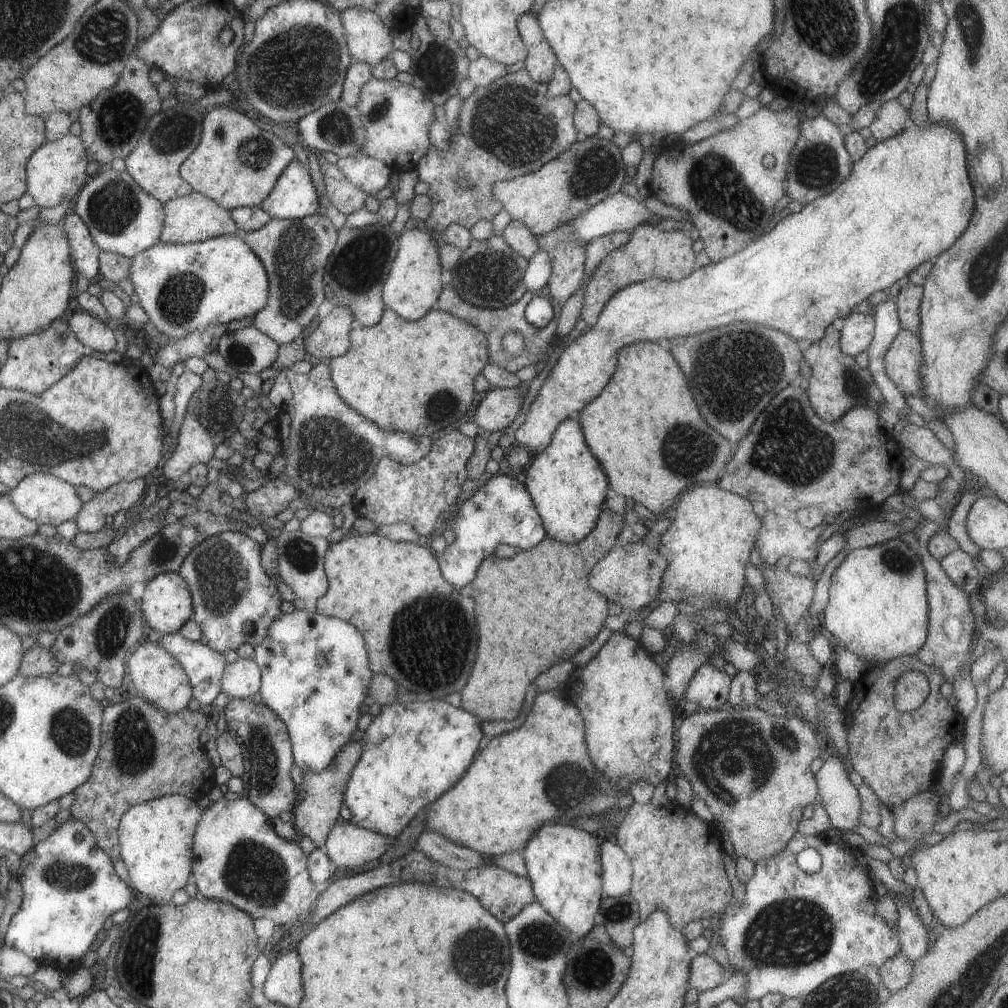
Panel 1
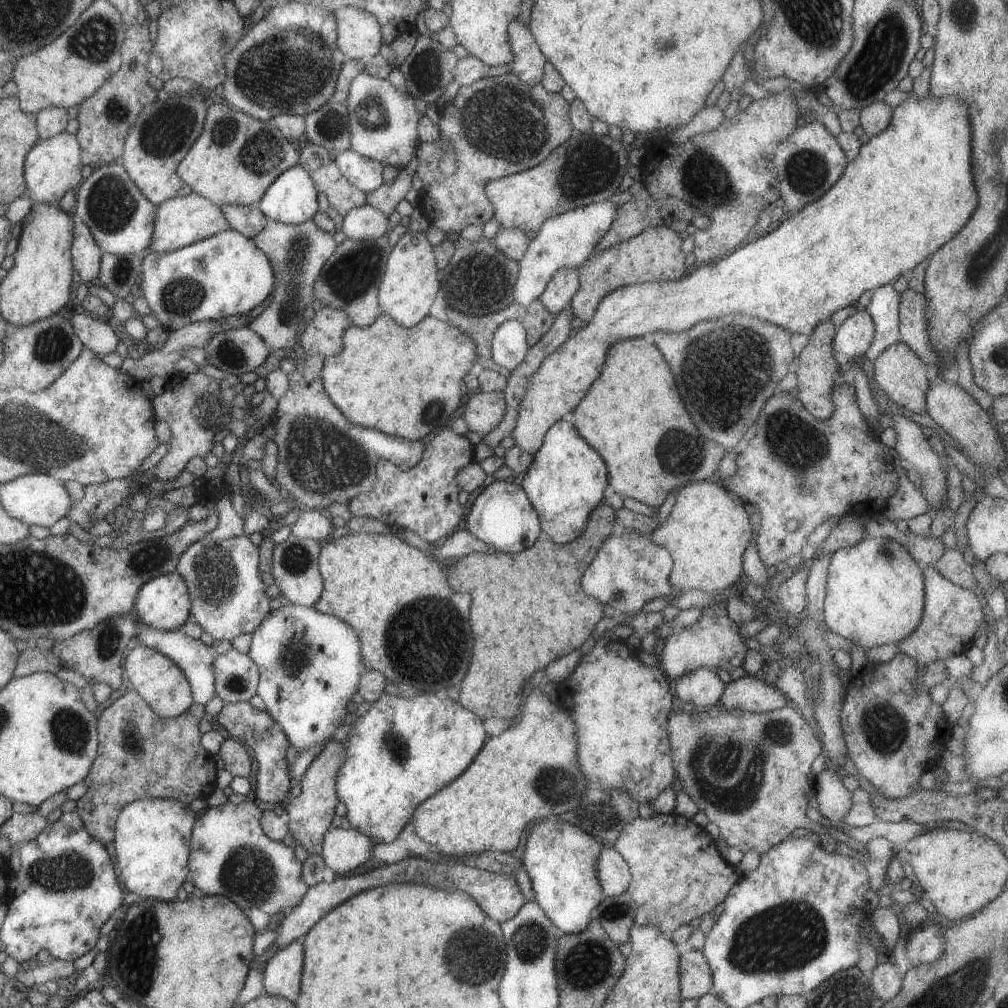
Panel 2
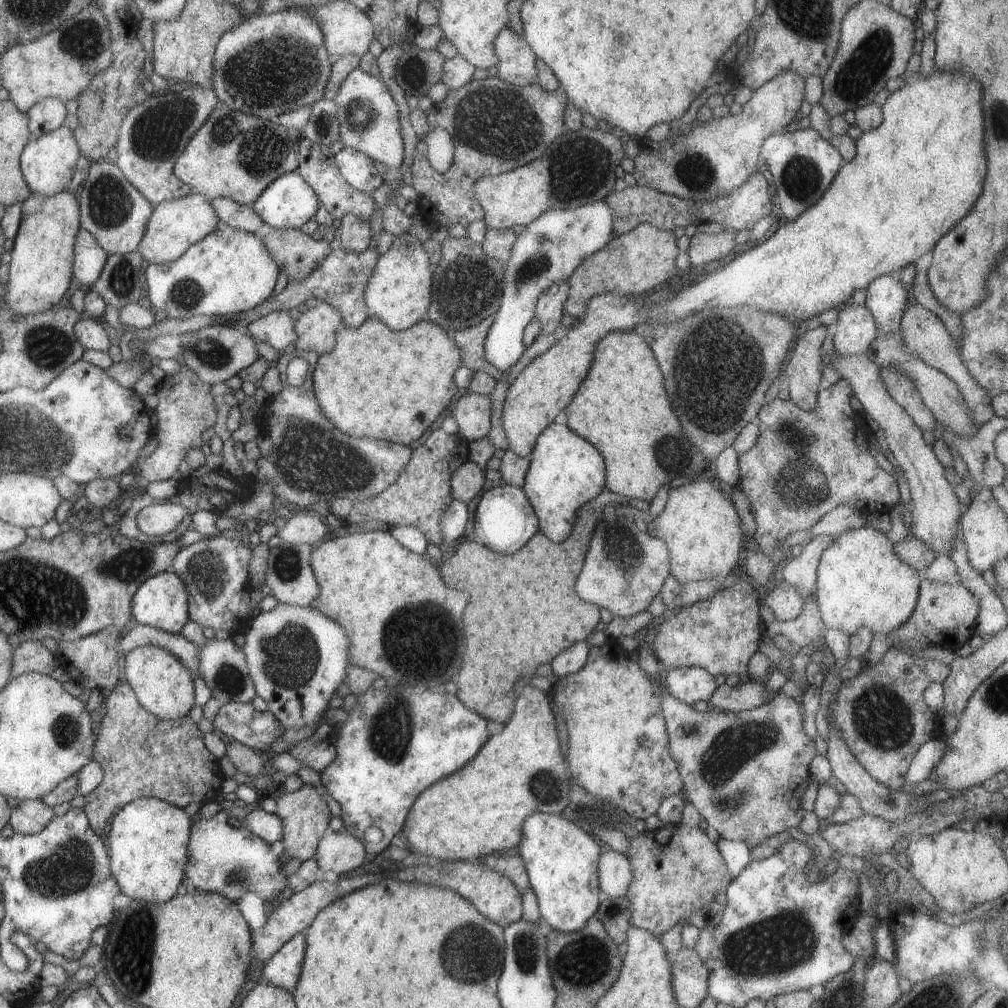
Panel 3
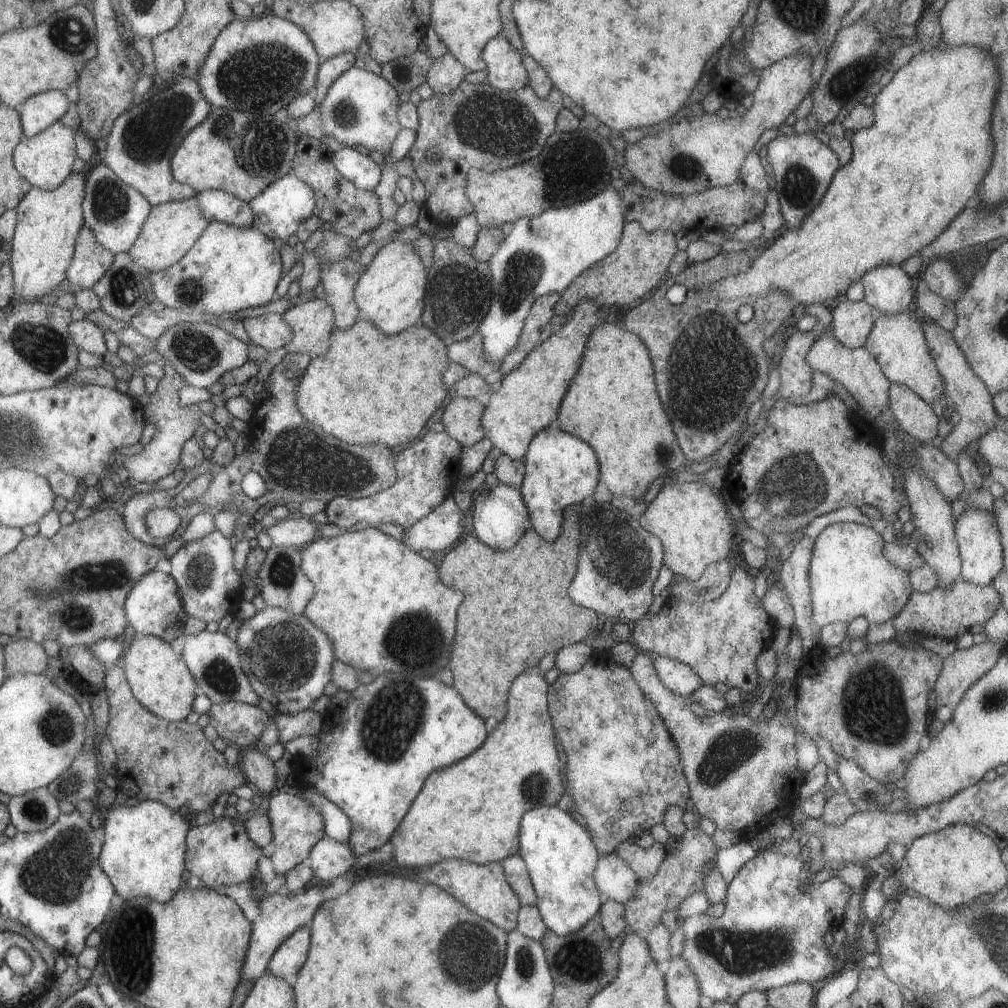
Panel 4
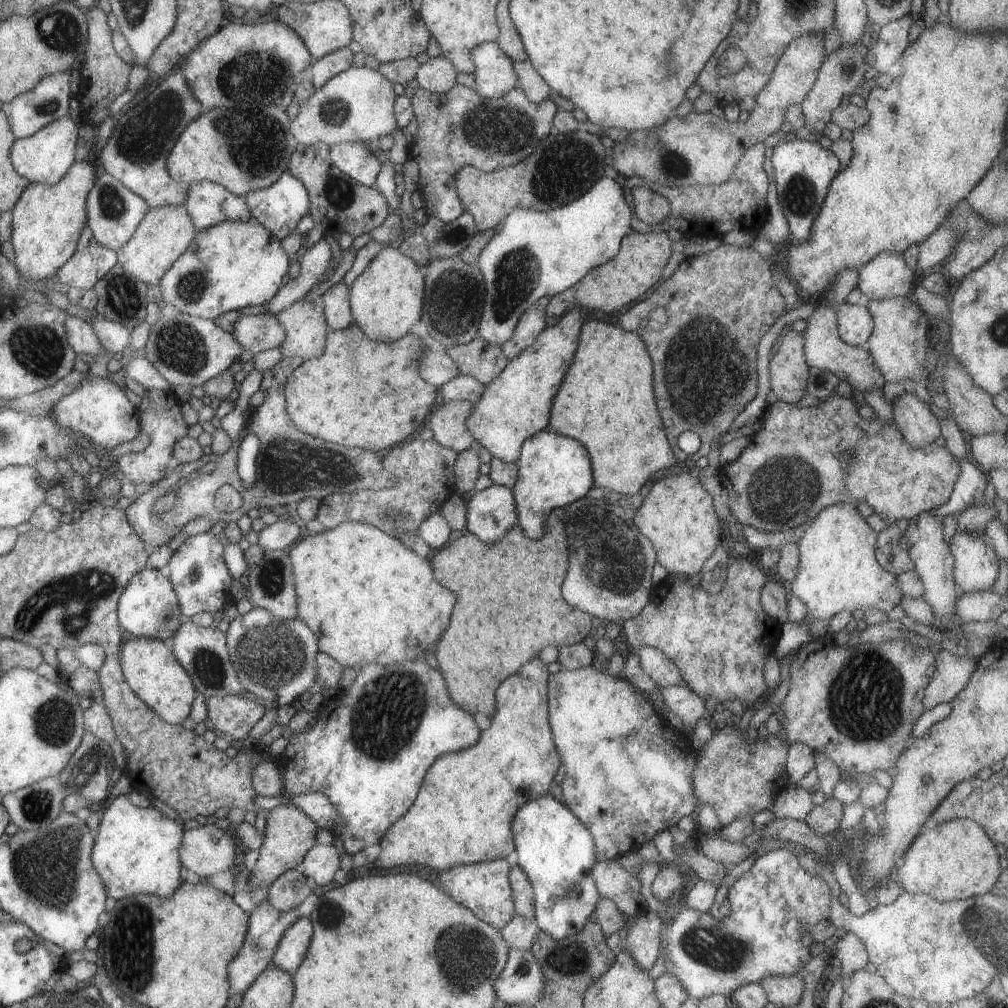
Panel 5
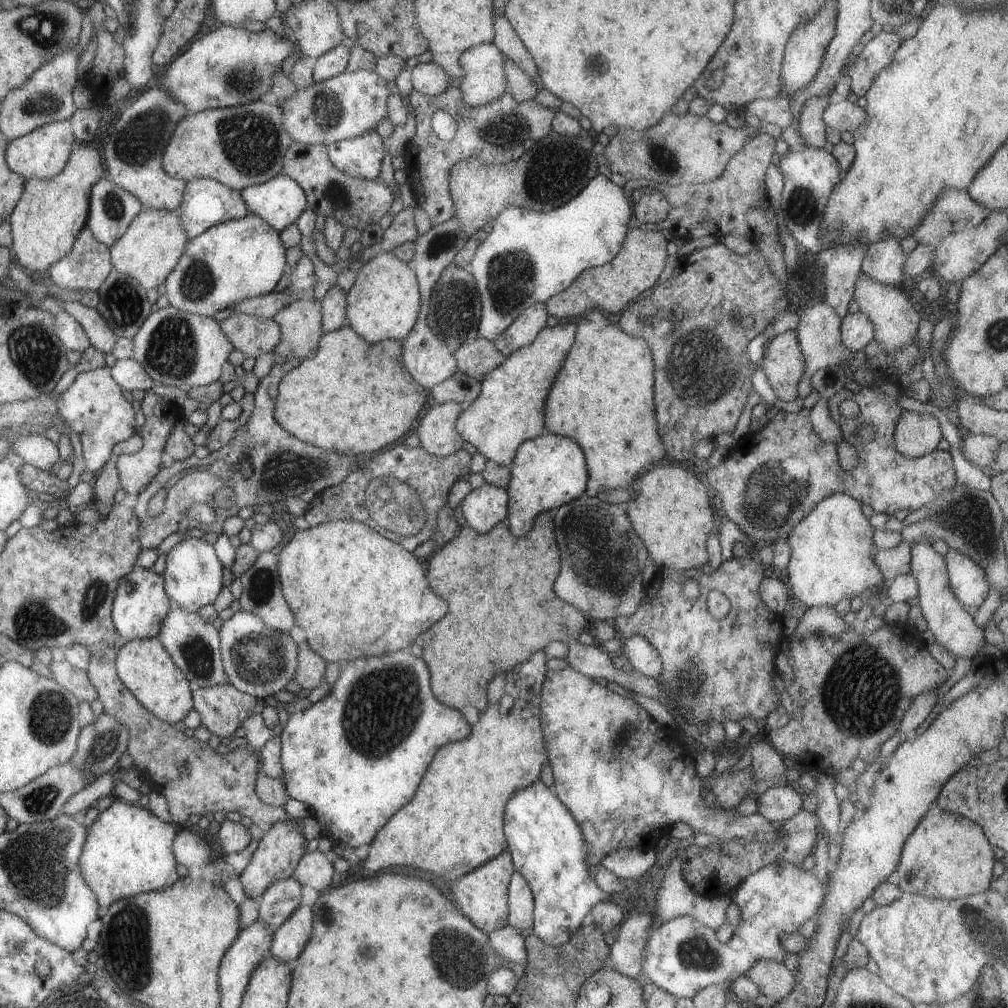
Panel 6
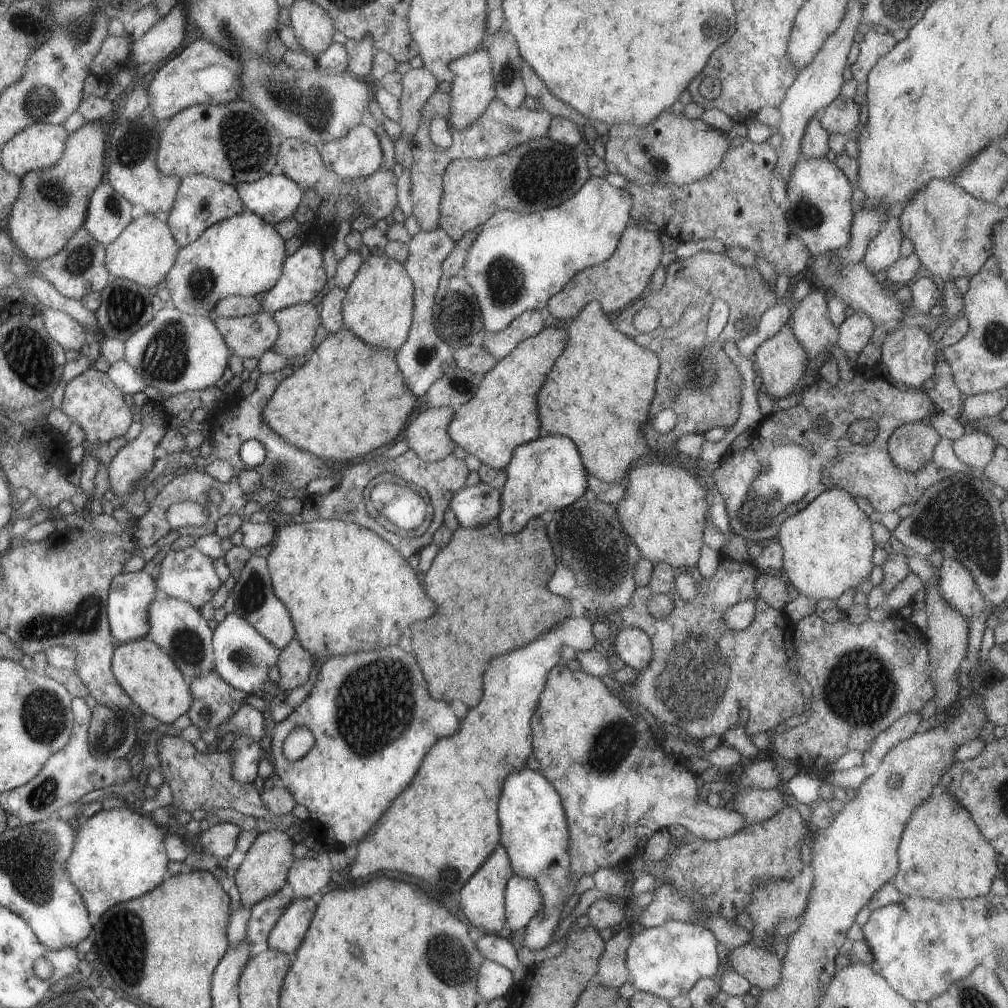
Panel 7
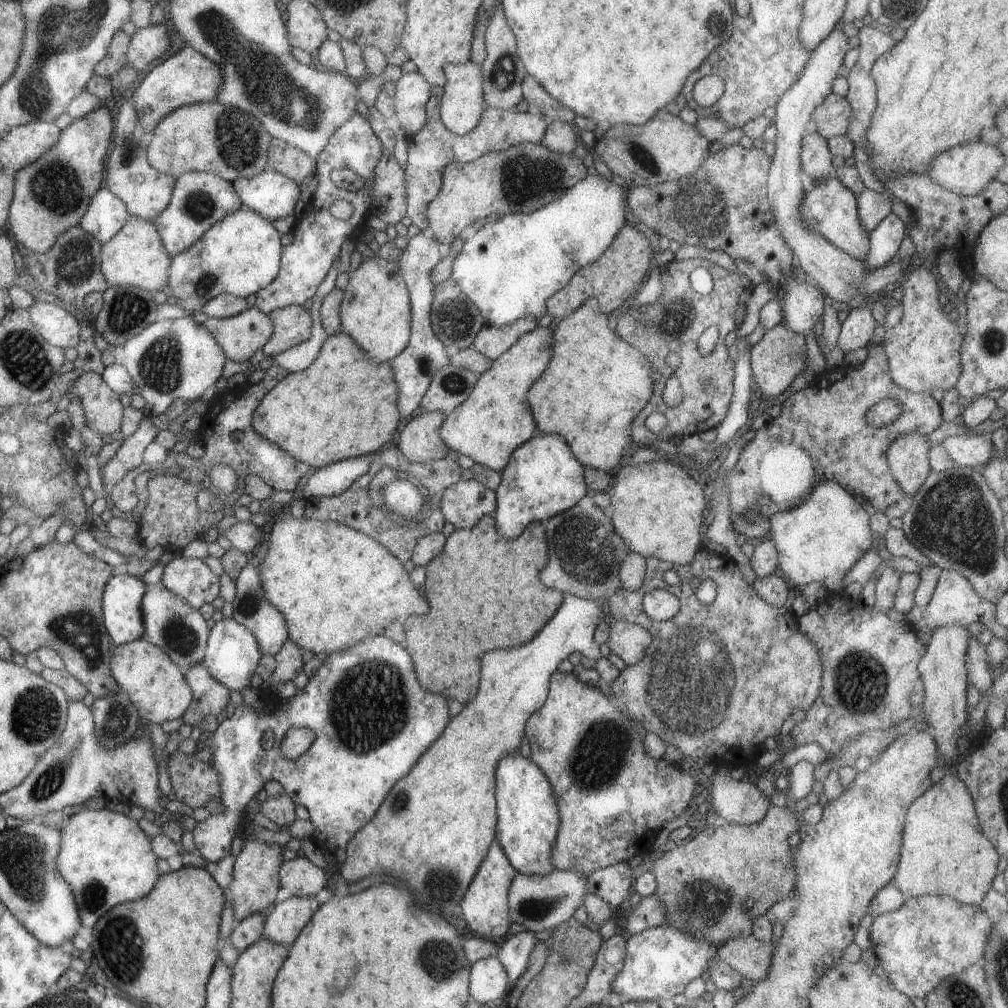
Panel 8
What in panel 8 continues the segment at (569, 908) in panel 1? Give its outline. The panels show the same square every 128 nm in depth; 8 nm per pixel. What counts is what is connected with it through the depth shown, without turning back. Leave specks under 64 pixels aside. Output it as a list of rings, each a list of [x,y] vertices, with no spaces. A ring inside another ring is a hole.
[[[520,754],[503,756],[495,768],[496,831],[509,864],[517,873],[545,876],[553,870],[551,850],[559,830],[557,798],[545,774]],[[523,930],[516,935],[511,934],[507,941],[499,947],[496,957],[505,968],[505,974],[509,980],[509,986],[507,986],[509,990],[514,986],[517,978],[523,974],[529,955],[536,943],[535,933]]]

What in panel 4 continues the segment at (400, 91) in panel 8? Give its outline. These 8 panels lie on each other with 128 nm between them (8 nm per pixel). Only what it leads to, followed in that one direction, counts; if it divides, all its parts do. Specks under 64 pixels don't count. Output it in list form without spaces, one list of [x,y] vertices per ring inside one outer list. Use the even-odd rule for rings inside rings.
[[[449,52],[433,58],[429,70],[427,70],[426,83],[435,94],[447,94],[453,92],[466,74],[467,70],[457,62]]]

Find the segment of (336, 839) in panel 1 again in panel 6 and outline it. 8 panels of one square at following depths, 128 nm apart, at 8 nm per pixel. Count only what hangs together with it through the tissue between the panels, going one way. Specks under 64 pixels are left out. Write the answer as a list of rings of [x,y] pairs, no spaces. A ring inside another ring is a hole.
[[[323,845],[312,852],[303,853],[292,872],[292,877],[301,886],[310,886],[317,892],[324,892],[331,883],[334,871],[331,852],[331,847]]]

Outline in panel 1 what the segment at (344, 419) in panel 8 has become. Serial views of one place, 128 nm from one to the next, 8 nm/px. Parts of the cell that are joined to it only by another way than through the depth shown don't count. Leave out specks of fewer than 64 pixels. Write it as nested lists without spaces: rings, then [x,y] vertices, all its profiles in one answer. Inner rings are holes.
[[[385,307],[383,314],[381,315],[381,320],[377,322],[377,326],[351,329],[349,331],[349,340],[349,350],[346,350],[345,354],[332,358],[329,361],[331,382],[333,382],[335,392],[339,394],[339,398],[341,398],[347,406],[353,408],[353,410],[361,414],[362,417],[365,416],[367,420],[375,422],[379,428],[386,431],[409,432],[409,434],[413,434],[413,436],[434,437],[435,435],[441,434],[443,431],[455,427],[459,418],[467,412],[473,401],[473,396],[476,392],[474,390],[475,377],[481,373],[481,370],[483,370],[485,365],[489,364],[487,336],[485,336],[481,330],[477,330],[475,326],[471,326],[468,322],[463,322],[463,320],[459,320],[459,317],[455,318],[453,314],[447,314],[447,312],[435,307],[427,312],[425,316],[422,316],[421,320],[417,319],[415,322],[405,320],[404,318],[397,316],[397,314],[390,308]]]

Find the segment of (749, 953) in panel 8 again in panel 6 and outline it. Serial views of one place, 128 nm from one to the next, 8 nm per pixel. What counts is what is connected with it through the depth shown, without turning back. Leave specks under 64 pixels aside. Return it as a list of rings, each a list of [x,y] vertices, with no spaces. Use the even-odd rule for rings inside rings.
[[[773,960],[755,962],[749,968],[747,977],[759,988],[760,994],[763,994],[771,1004],[777,1004],[795,986],[794,974],[783,963],[773,962]]]

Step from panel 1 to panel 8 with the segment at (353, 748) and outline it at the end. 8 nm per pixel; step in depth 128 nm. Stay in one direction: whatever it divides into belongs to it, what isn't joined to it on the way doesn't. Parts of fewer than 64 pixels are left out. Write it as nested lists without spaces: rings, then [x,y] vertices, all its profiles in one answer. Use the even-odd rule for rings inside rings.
[[[253,838],[244,841],[242,849],[235,857],[229,894],[226,896],[237,920],[247,918],[249,914],[263,912],[267,906],[274,904],[275,894],[280,888],[278,872],[283,862],[283,849],[277,843],[266,844]]]

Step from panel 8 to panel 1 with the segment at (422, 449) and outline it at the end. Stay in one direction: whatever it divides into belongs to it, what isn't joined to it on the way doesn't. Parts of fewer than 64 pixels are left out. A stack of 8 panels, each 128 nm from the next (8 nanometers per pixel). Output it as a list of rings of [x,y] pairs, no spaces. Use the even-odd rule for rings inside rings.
[[[519,387],[491,389],[477,404],[472,422],[480,433],[506,430],[516,424],[524,396]]]

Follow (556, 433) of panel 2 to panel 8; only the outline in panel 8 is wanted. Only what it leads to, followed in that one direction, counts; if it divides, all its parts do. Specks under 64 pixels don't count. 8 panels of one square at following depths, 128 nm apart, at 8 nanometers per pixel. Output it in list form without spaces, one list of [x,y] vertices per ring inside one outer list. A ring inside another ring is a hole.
[[[559,435],[531,437],[517,446],[500,474],[499,486],[494,490],[496,509],[492,517],[495,530],[503,538],[517,538],[529,522],[539,523],[539,520],[565,512],[590,494],[584,481],[582,464]]]

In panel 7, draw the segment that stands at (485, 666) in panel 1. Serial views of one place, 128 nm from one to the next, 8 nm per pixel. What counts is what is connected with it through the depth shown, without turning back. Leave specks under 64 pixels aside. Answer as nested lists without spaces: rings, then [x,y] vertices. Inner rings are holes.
[[[539,516],[530,518],[517,534],[506,535],[499,530],[498,519],[485,526],[459,527],[452,531],[449,542],[440,547],[429,569],[420,576],[425,594],[435,602],[437,610],[433,618],[413,622],[411,642],[415,660],[427,682],[429,696],[433,700],[463,702],[468,708],[477,706],[483,694],[482,676],[485,664],[495,654],[509,652],[525,646],[539,634],[549,632],[563,618],[571,616],[569,601],[551,594],[545,584],[555,570],[555,556],[547,538],[546,525]]]

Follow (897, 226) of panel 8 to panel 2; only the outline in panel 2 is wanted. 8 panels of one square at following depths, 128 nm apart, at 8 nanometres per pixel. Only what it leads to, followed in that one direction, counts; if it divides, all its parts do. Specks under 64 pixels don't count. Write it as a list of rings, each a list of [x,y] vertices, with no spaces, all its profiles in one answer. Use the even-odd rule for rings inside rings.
[[[885,284],[885,286],[881,286],[881,288],[876,288],[872,290],[873,294],[871,294],[871,300],[869,304],[863,310],[866,310],[873,321],[873,326],[875,327],[874,336],[869,348],[865,350],[863,356],[866,361],[865,371],[867,376],[869,377],[869,382],[871,385],[875,385],[871,381],[871,362],[877,358],[877,355],[885,350],[888,346],[891,346],[893,343],[897,342],[899,339],[899,315],[898,315],[898,306],[900,302],[900,294],[893,290],[893,284]]]

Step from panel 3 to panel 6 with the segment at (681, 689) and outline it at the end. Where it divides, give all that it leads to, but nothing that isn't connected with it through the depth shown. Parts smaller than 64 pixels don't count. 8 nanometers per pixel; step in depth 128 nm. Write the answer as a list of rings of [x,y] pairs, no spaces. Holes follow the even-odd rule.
[[[642,636],[621,639],[623,646],[619,654],[624,655],[632,670],[643,676],[659,680],[661,678],[661,660],[657,650]]]

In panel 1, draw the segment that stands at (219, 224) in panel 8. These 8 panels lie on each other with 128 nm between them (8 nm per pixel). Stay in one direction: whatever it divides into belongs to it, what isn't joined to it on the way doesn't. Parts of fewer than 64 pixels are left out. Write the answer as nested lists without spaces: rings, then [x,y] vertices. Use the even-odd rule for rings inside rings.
[[[214,236],[191,244],[157,242],[138,252],[129,264],[129,280],[139,305],[161,336],[175,342],[203,326],[225,325],[231,320],[253,317],[268,299],[268,278],[259,258],[238,236]]]

